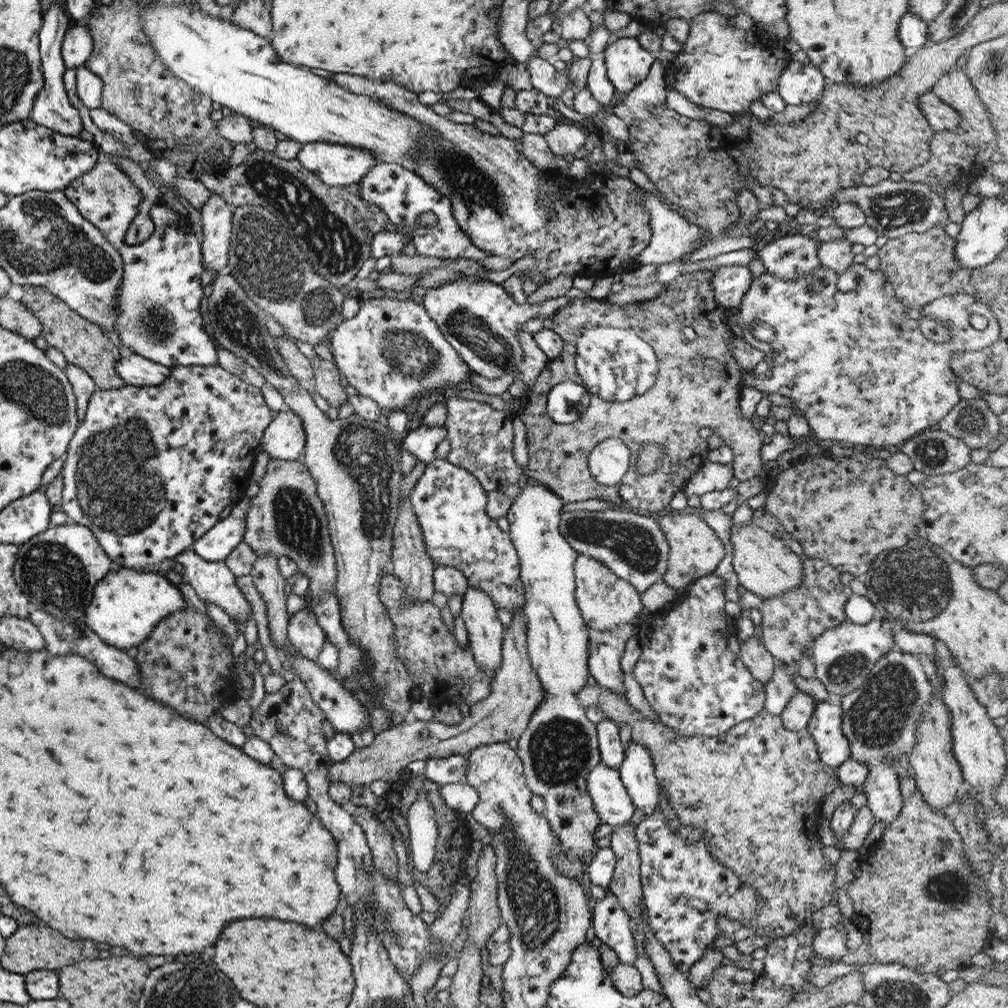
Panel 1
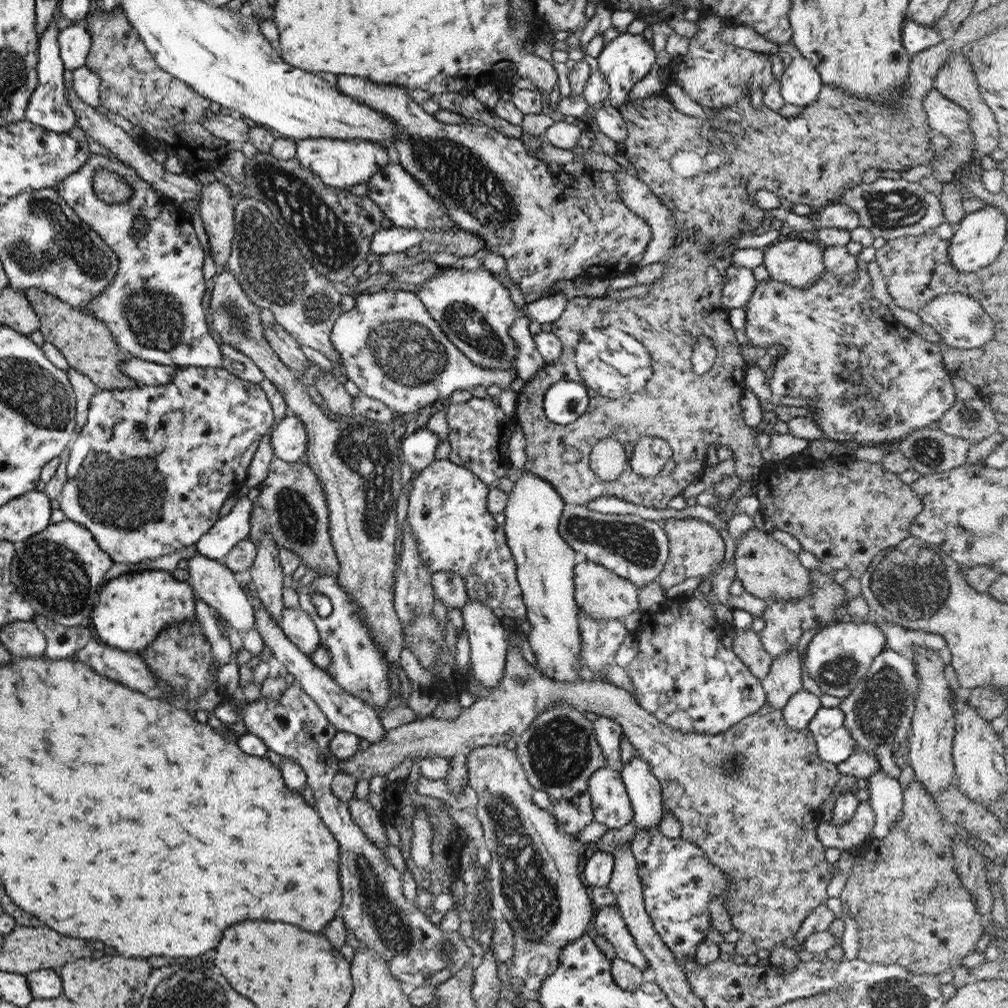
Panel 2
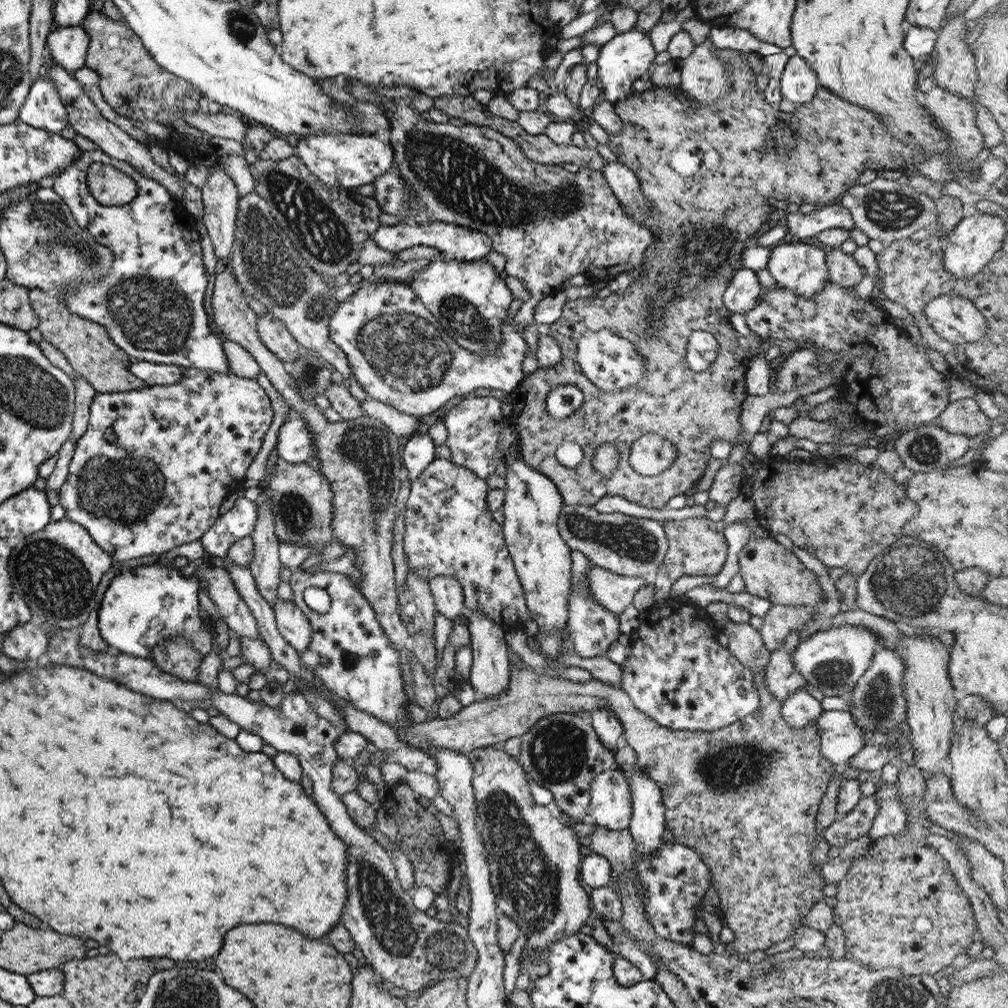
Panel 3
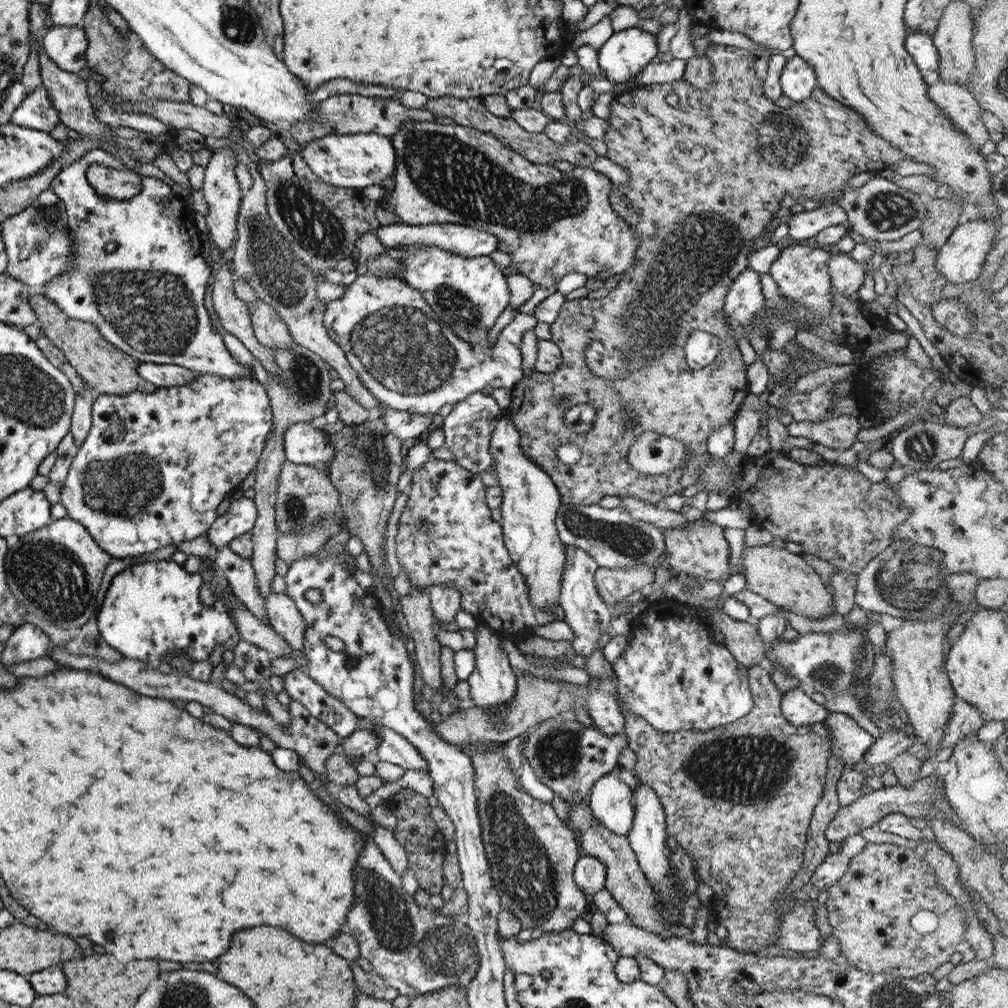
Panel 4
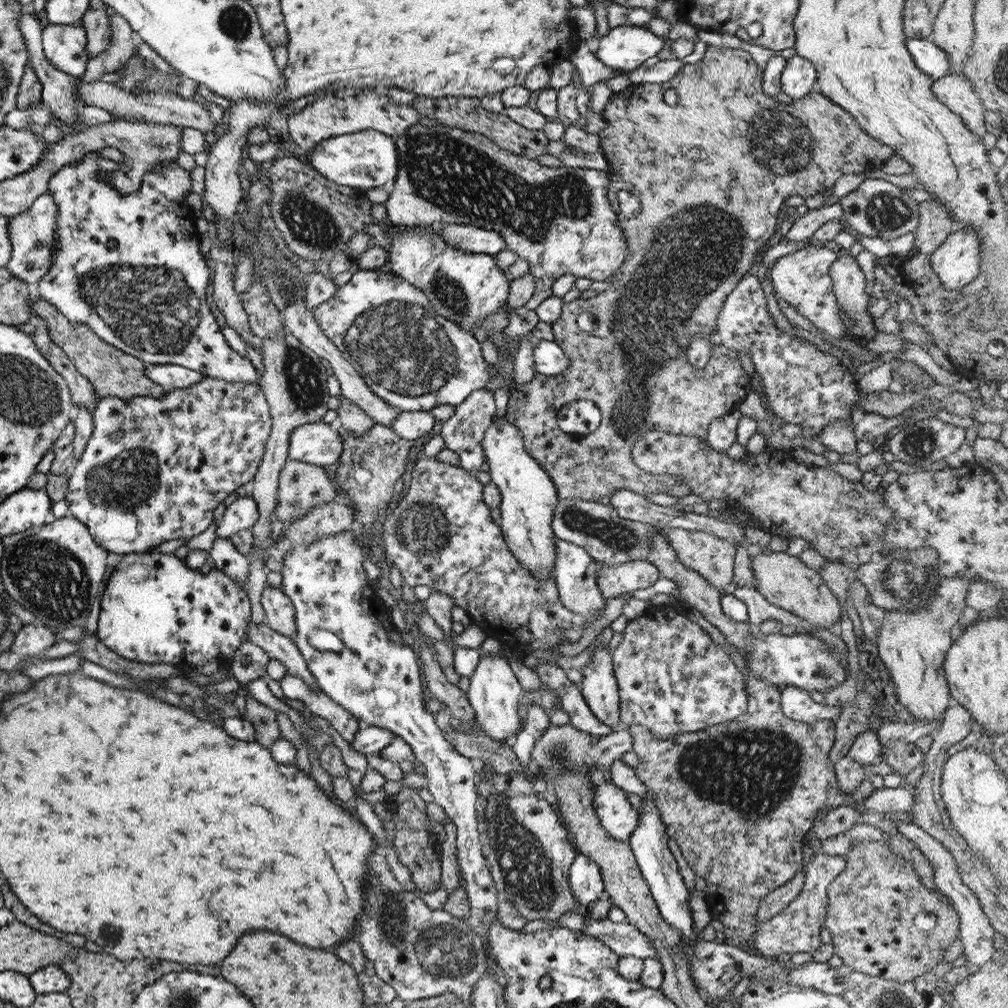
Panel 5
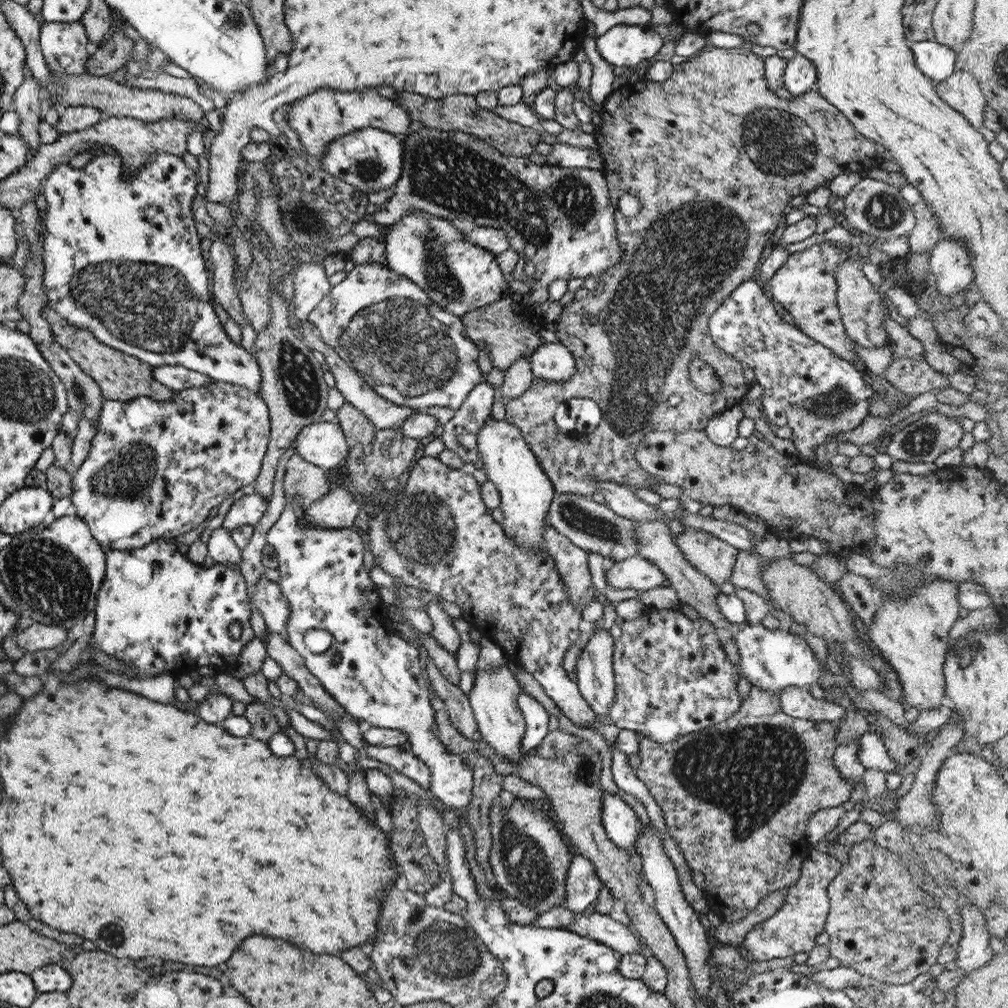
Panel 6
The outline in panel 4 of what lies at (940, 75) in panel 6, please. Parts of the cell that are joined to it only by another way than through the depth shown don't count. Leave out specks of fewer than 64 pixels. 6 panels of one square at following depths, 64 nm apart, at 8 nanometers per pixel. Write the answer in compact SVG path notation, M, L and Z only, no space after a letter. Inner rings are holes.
M924 31L907 32L904 47L920 72L927 73L931 70L938 72L936 48L932 45L931 37Z

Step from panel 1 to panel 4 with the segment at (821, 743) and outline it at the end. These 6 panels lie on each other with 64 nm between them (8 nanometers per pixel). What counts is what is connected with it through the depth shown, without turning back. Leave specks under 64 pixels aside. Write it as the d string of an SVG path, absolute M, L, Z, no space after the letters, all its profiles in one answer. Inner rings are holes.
M831 712L823 721L831 737L830 754L837 756L843 765L855 764L869 750L874 739L859 727L850 716Z

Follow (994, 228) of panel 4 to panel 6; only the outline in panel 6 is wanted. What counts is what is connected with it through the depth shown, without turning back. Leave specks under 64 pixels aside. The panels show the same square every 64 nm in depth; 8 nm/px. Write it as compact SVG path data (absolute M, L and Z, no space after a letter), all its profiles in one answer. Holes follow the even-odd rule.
M943 240L935 245L926 255L928 258L928 268L930 277L933 278L932 288L936 294L939 294L946 302L952 294L965 289L967 284L973 282L973 272L969 266L968 250L961 246L957 240Z

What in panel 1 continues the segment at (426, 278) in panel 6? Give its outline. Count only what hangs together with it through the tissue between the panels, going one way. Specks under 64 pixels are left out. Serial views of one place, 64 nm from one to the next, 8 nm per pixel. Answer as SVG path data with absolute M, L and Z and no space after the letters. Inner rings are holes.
M457 279L428 288L420 303L445 342L453 347L470 370L474 374L492 379L503 374L513 374L521 362L524 352L515 338L517 331L524 329L530 318L539 317L543 320L558 314L569 298L570 296L563 295L537 304L517 304L497 283L486 279Z

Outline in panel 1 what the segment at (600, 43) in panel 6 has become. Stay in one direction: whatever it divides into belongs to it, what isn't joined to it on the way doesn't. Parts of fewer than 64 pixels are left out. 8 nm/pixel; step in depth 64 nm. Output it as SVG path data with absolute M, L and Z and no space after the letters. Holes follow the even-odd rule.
M636 37L614 38L602 52L606 68L607 80L613 85L613 104L620 101L638 82L641 82L649 72L651 63L655 60L652 53L645 51Z

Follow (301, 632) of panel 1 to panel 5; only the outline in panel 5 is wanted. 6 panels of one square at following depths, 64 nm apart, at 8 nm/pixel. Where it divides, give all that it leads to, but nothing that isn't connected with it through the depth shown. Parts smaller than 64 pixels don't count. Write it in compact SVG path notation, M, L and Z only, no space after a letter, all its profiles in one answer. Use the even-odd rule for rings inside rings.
M265 584L260 604L264 610L267 626L287 638L294 638L296 633L295 611L292 602L281 592L281 589Z

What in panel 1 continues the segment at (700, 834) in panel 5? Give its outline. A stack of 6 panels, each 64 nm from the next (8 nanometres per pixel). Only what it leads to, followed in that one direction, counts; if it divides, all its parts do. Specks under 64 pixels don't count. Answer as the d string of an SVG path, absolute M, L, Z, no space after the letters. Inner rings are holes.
M523 609L512 612L510 625L501 641L499 670L491 682L487 697L469 708L469 716L462 717L457 725L445 725L432 721L414 721L393 725L374 736L369 746L350 752L343 760L327 767L329 782L346 782L348 786L368 784L382 779L388 773L396 773L413 760L438 759L453 755L467 756L468 752L493 742L507 742L518 738L526 730L529 717L543 700L543 689L526 655L526 621ZM585 684L581 687L581 691L575 694L579 706L584 708L585 711L591 707L598 708L604 715L605 719L609 721L625 722L631 727L631 742L641 744L649 750L654 764L654 775L660 786L663 787L667 795L667 802L673 812L675 813L681 825L694 826L696 829L704 832L704 839L706 840L707 850L709 854L721 864L724 864L729 870L732 870L746 885L751 885L756 890L756 896L762 901L760 902L760 914L752 918L748 924L743 926L749 928L754 933L747 936L745 940L737 941L734 947L735 952L741 953L745 956L750 954L757 948L765 948L771 940L781 938L783 935L789 934L797 926L803 924L804 920L819 908L829 907L829 900L835 896L834 888L832 885L833 877L835 876L835 864L829 863L823 854L821 848L823 844L819 842L815 834L815 827L820 820L820 805L824 800L824 796L829 794L839 782L836 777L836 769L833 766L827 766L820 761L817 753L813 738L809 735L806 729L800 731L788 731L782 726L779 715L771 715L761 710L757 715L749 720L737 723L732 726L725 734L717 737L701 737L691 736L685 737L678 734L677 731L665 726L661 722L651 722L645 719L639 711L631 708L626 696L623 694L611 693L611 691L596 686Z

